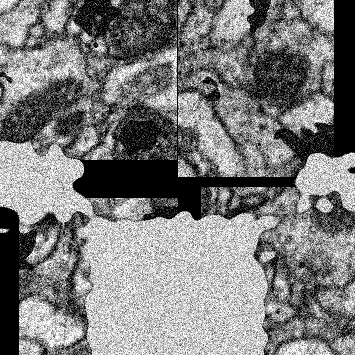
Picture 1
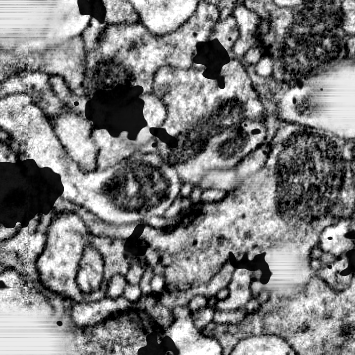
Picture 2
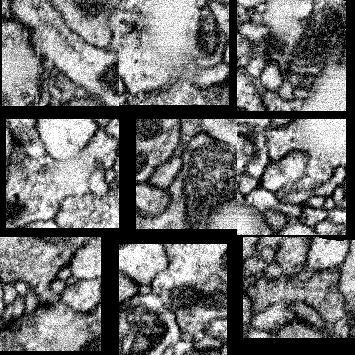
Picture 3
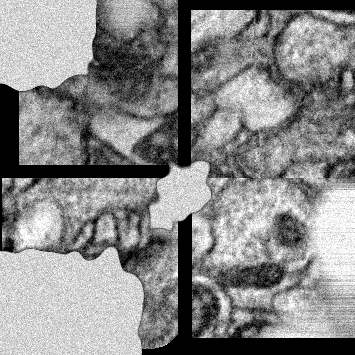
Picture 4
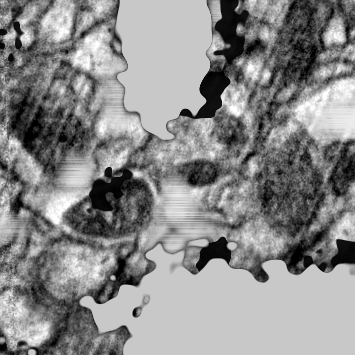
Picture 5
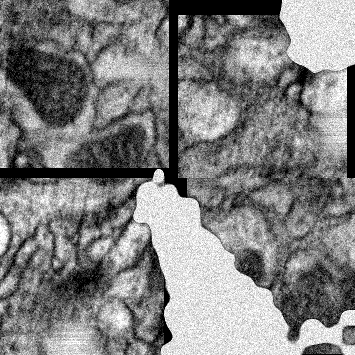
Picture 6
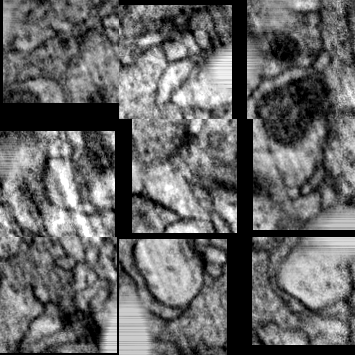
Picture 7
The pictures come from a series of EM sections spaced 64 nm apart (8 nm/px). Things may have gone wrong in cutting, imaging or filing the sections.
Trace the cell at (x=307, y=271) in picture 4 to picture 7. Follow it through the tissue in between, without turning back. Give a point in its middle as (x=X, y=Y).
(x=60, y=148)

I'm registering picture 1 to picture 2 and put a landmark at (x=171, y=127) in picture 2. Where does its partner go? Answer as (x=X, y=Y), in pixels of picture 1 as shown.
(x=8, y=105)

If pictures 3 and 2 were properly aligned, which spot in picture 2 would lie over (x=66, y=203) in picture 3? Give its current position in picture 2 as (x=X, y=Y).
(x=167, y=73)

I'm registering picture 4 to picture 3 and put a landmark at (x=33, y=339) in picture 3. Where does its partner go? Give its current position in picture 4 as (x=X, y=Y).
(x=149, y=272)

